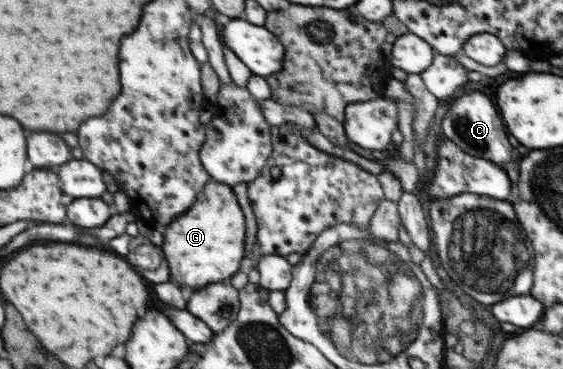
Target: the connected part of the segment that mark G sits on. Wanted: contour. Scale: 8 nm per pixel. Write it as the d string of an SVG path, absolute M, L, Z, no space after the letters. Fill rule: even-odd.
M211 180L203 188L202 194L195 200L194 206L179 215L180 220L174 220L168 230L164 232L164 254L170 264L170 276L176 280L182 288L194 291L210 283L227 281L240 270L242 258L244 258L244 242L246 242L246 224L244 224L244 212L232 192L232 187L219 181Z

